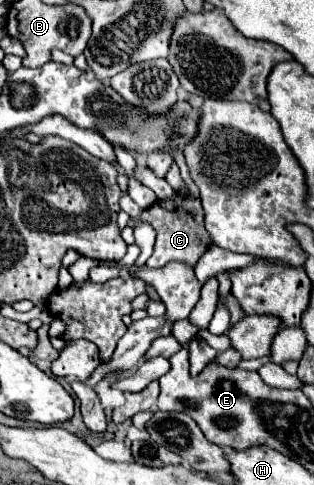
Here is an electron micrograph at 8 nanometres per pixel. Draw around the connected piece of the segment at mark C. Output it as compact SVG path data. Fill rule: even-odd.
M184 187L178 191L178 197L174 201L158 201L152 207L148 207L140 219L152 223L152 227L158 233L156 239L156 253L148 259L148 267L162 267L168 261L186 261L190 265L196 265L200 255L212 245L210 235L204 229L204 213L198 199L192 199L188 189Z

